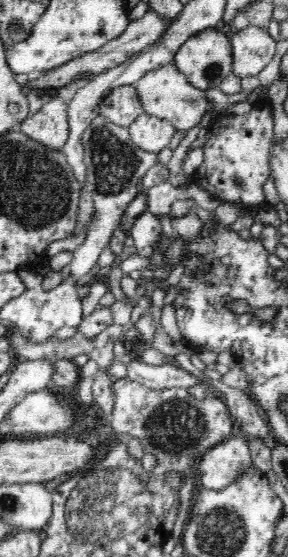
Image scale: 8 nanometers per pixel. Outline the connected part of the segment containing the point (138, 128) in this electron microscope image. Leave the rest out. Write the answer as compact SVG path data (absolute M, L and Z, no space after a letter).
M142 112L130 125L131 141L147 153L160 153L169 148L174 126L165 119Z

